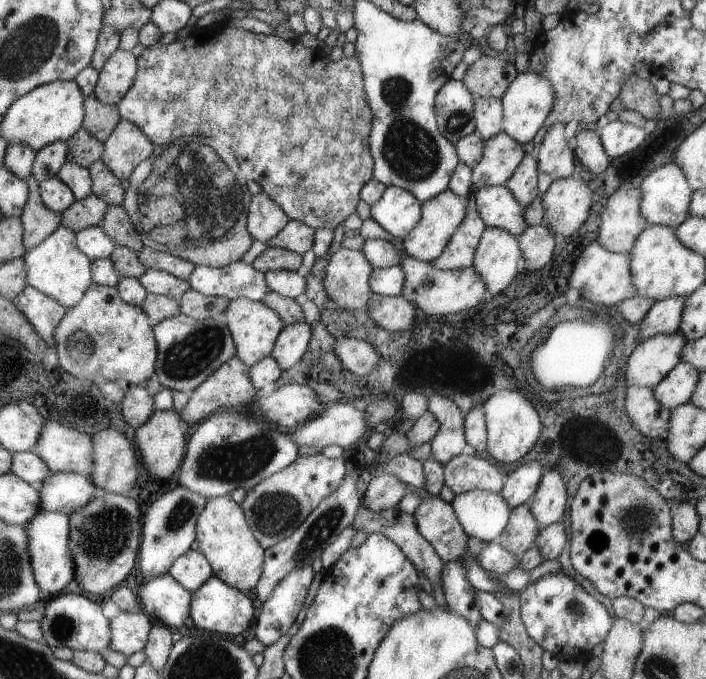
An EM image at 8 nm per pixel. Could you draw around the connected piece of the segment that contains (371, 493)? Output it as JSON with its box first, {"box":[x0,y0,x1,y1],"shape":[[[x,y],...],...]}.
{"box":[362,471,405,513],"shape":[[[379,471],[365,491],[362,506],[375,513],[396,507],[405,496],[405,485],[396,475]]]}

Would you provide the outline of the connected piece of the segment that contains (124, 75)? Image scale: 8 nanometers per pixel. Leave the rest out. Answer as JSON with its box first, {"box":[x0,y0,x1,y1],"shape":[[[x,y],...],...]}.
{"box":[93,49,138,106],"shape":[[[118,49],[106,60],[99,73],[93,95],[105,105],[117,106],[138,76],[138,59],[132,52]]]}

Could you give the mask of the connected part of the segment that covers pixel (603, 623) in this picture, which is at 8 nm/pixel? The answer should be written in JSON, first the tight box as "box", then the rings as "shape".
{"box":[511,571,615,663],"shape":[[[562,571],[528,583],[522,593],[511,591],[520,597],[520,610],[527,633],[560,660],[573,659],[585,663],[590,658],[590,651],[606,640],[615,624],[614,616],[608,614],[606,607]]]}

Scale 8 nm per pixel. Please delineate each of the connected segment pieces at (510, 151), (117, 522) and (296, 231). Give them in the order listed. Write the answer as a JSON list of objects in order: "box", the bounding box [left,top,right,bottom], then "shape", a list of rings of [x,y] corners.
[{"box":[473,130,526,191],"shape":[[[503,130],[485,142],[480,162],[473,166],[473,191],[504,185],[523,162],[526,153],[521,143]]]},{"box":[70,491,142,599],"shape":[[[99,491],[90,504],[82,509],[75,510],[70,515],[70,542],[72,554],[75,555],[75,590],[84,593],[85,597],[96,597],[100,599],[104,592],[112,590],[120,585],[132,568],[136,566],[138,558],[138,546],[142,540],[142,514],[136,501],[128,495],[120,493],[106,493]]]},{"box":[266,219,314,255],"shape":[[[290,219],[276,236],[267,240],[266,244],[268,247],[286,249],[304,255],[307,250],[312,248],[314,231],[303,222]]]}]

